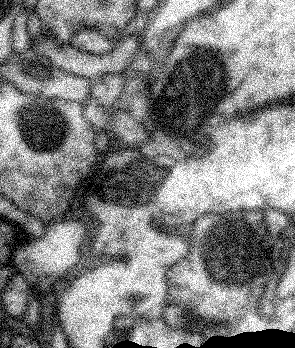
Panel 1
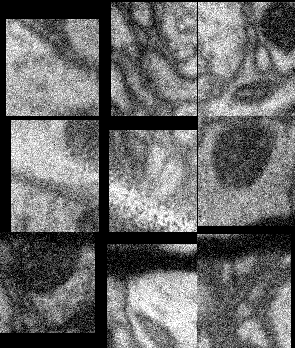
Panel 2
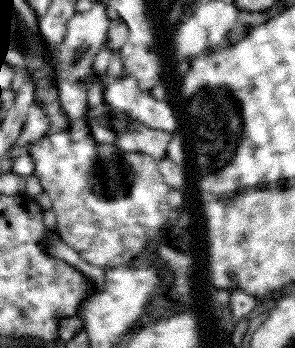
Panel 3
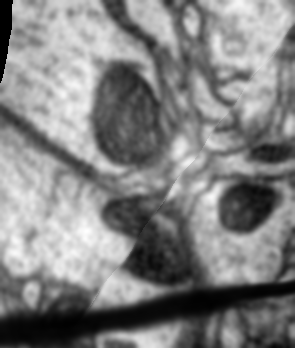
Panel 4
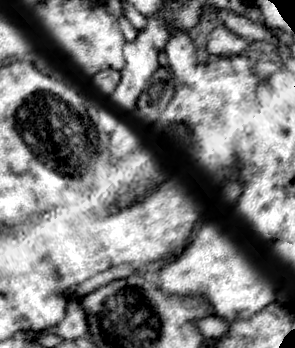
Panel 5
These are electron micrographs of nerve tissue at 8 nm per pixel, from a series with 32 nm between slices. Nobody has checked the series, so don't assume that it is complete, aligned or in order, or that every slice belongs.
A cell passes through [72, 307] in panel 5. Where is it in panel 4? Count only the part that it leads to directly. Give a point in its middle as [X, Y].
[31, 292]

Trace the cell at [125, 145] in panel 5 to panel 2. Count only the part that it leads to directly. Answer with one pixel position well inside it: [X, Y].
[173, 174]

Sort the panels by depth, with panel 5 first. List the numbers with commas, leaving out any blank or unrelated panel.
5, 3, 1, 4, 2

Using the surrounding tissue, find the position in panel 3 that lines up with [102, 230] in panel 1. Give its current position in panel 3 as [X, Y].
[175, 282]

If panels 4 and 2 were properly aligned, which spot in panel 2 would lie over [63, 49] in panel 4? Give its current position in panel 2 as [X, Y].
[17, 108]

